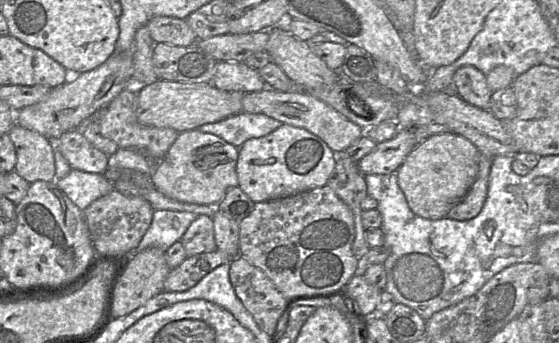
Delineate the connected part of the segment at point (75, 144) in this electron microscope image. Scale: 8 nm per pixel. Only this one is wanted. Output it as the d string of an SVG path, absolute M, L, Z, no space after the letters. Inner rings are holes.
M72 130L53 141L73 170L104 174L108 156L95 148L79 130Z

